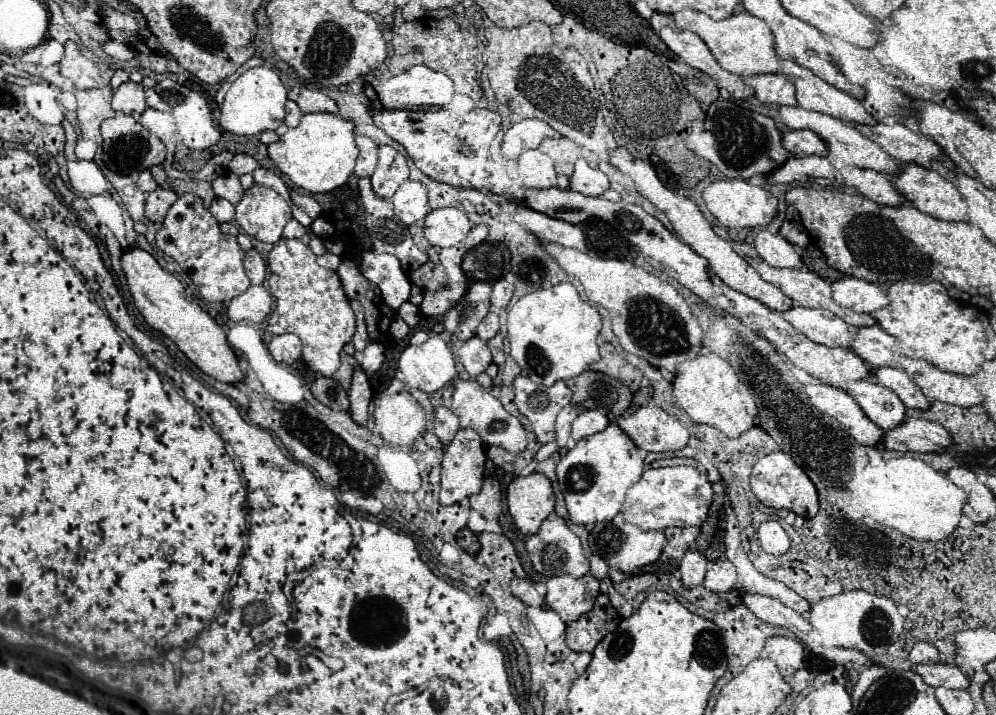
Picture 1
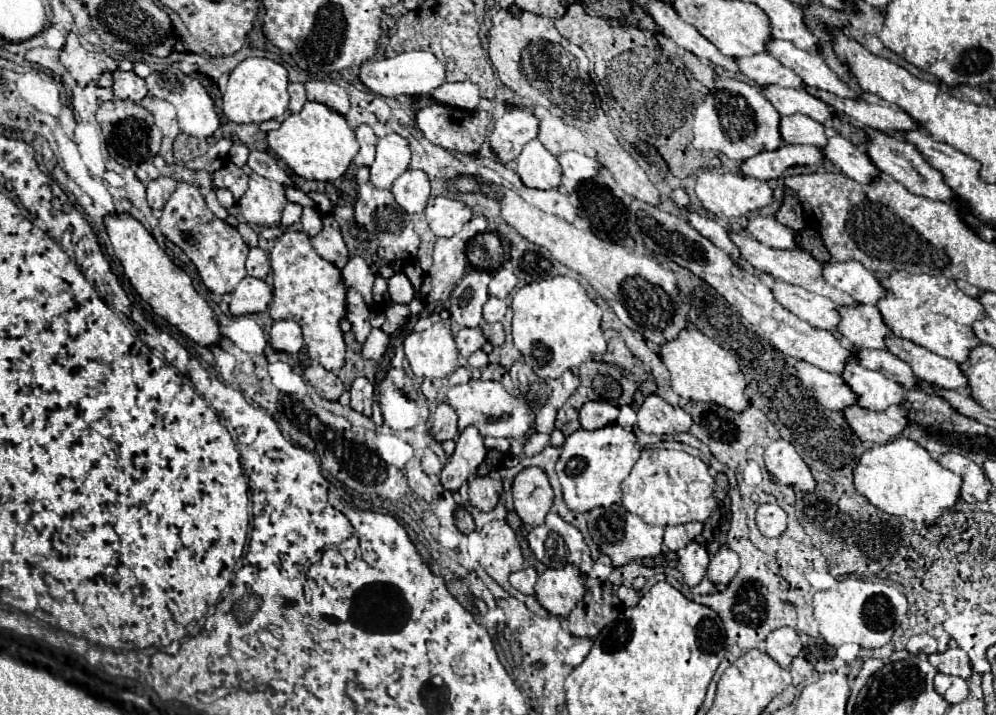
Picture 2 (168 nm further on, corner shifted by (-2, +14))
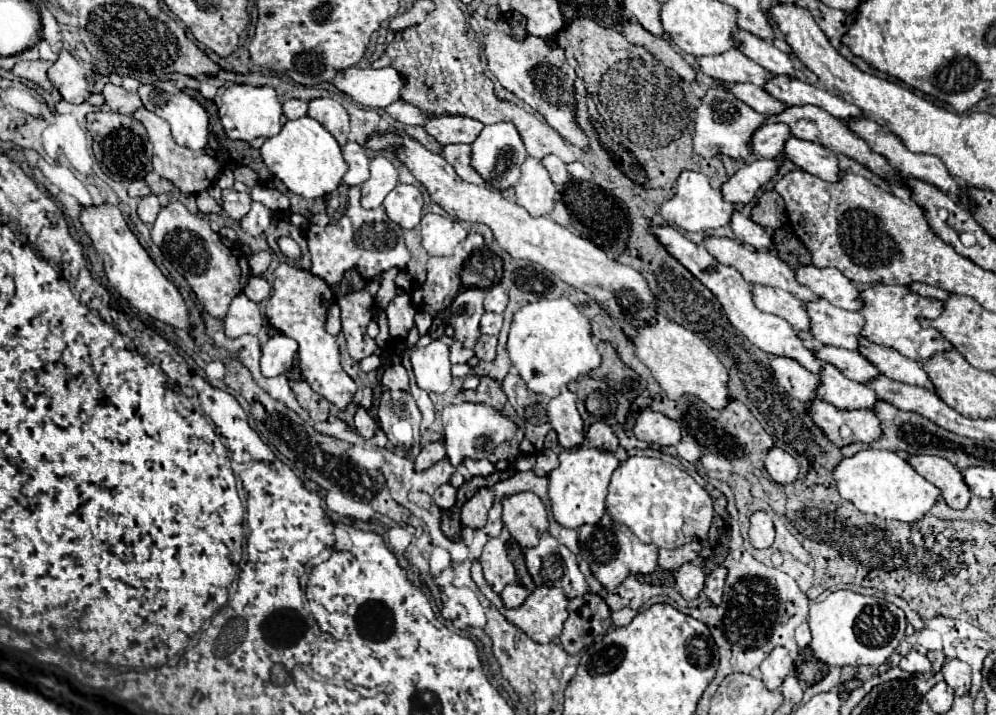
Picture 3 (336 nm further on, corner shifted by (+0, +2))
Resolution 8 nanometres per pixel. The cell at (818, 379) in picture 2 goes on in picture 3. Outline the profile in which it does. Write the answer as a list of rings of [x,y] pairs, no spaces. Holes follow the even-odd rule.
[[[773,356],[769,362],[769,368],[773,372],[773,376],[777,378],[777,382],[797,400],[801,400],[803,404],[811,402],[813,398],[817,398],[817,386],[819,386],[819,378],[815,374],[811,374],[809,370],[805,370],[799,362],[795,362],[793,358],[783,358],[783,356]]]

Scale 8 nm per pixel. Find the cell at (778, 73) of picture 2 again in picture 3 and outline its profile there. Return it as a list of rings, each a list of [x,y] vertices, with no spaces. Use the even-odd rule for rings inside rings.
[[[727,50],[717,56],[699,56],[697,64],[701,72],[723,82],[751,82],[763,86],[771,76],[765,68],[751,62],[739,50]]]

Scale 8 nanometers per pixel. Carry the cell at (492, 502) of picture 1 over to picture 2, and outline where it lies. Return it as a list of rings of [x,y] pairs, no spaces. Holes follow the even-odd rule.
[[[495,470],[487,476],[477,476],[469,480],[469,502],[481,512],[491,512],[499,504],[501,492],[503,480]]]

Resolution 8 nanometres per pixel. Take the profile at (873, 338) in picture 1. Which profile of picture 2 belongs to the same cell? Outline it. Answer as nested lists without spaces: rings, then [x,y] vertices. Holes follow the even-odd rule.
[[[857,304],[857,306],[843,306],[839,332],[843,338],[849,340],[853,348],[869,348],[881,350],[885,348],[885,338],[889,336],[889,326],[885,326],[881,312],[877,306]]]

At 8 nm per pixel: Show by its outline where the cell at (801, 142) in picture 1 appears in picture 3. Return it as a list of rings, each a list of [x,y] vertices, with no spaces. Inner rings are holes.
[[[763,124],[751,138],[751,150],[761,158],[777,158],[783,154],[787,138],[791,138],[787,124]]]

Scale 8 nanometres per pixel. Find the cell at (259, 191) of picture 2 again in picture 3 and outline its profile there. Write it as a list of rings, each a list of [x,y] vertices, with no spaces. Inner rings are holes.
[[[253,202],[251,206],[251,212],[241,220],[241,226],[247,234],[251,236],[261,236],[265,232],[265,228],[269,226],[269,220],[271,220],[271,210],[259,202]]]

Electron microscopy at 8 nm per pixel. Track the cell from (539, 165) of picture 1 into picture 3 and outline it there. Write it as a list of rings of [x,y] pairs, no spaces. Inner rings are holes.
[[[531,156],[523,162],[521,172],[521,180],[515,184],[515,202],[521,204],[531,216],[547,216],[553,210],[553,198],[557,196],[549,172],[537,158]]]

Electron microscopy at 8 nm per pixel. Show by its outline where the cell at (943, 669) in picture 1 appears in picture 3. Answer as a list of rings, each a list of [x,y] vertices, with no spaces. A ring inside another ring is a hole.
[[[949,660],[941,668],[945,682],[955,690],[955,696],[963,696],[971,688],[971,668],[961,660]]]

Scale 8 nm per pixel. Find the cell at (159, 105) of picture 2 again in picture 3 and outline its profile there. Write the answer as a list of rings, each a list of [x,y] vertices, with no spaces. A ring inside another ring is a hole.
[[[139,108],[135,114],[133,114],[145,128],[147,128],[147,134],[149,134],[149,140],[153,144],[153,170],[173,182],[181,192],[189,192],[189,194],[197,194],[201,190],[207,190],[219,176],[221,172],[221,164],[219,160],[207,156],[205,152],[193,152],[189,148],[183,148],[183,146],[177,146],[171,132],[169,132],[169,124],[159,118],[157,114],[145,110],[145,108]]]

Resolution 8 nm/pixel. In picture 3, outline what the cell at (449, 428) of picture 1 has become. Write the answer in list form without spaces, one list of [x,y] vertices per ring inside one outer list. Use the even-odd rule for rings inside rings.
[[[433,442],[433,444],[427,444],[419,456],[415,458],[415,472],[423,472],[427,468],[431,468],[433,464],[437,464],[439,460],[445,458],[445,444],[443,442]]]

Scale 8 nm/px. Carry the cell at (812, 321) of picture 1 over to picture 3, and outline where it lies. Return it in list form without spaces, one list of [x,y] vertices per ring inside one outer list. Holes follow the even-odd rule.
[[[753,286],[751,294],[759,310],[781,316],[795,330],[809,330],[809,318],[803,310],[803,302],[797,300],[793,294],[773,286]]]

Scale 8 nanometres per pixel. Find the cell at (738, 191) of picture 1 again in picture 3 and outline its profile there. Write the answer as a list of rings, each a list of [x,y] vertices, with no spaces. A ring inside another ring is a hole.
[[[681,172],[677,178],[677,192],[673,198],[669,198],[667,202],[661,204],[659,214],[673,226],[687,230],[687,232],[707,232],[707,230],[715,230],[721,228],[725,224],[729,224],[731,214],[737,206],[731,202],[725,202],[721,198],[721,190],[711,188],[709,180],[705,174],[701,172]]]

